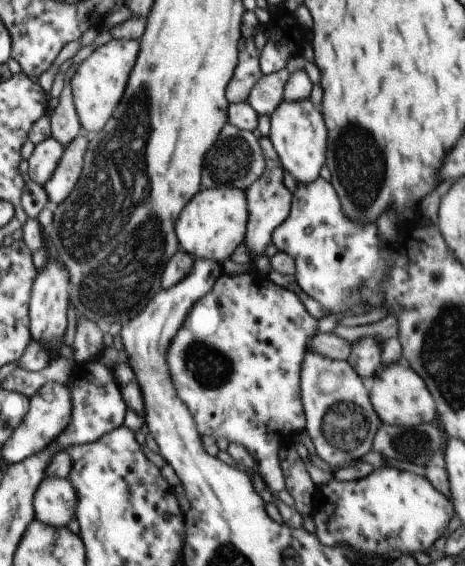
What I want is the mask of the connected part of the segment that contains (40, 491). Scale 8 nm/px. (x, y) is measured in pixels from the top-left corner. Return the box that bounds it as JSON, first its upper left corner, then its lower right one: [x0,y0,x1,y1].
[34,478,78,528]

